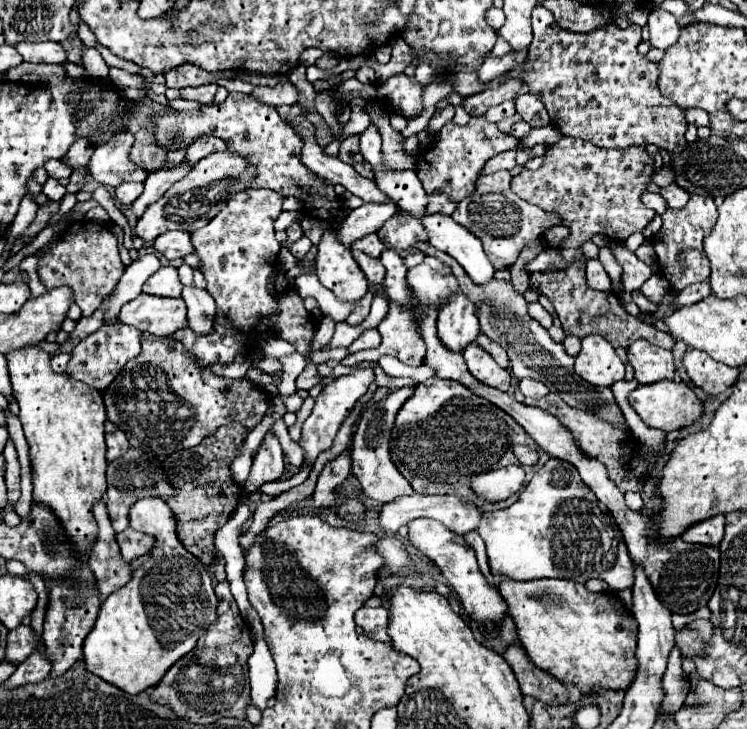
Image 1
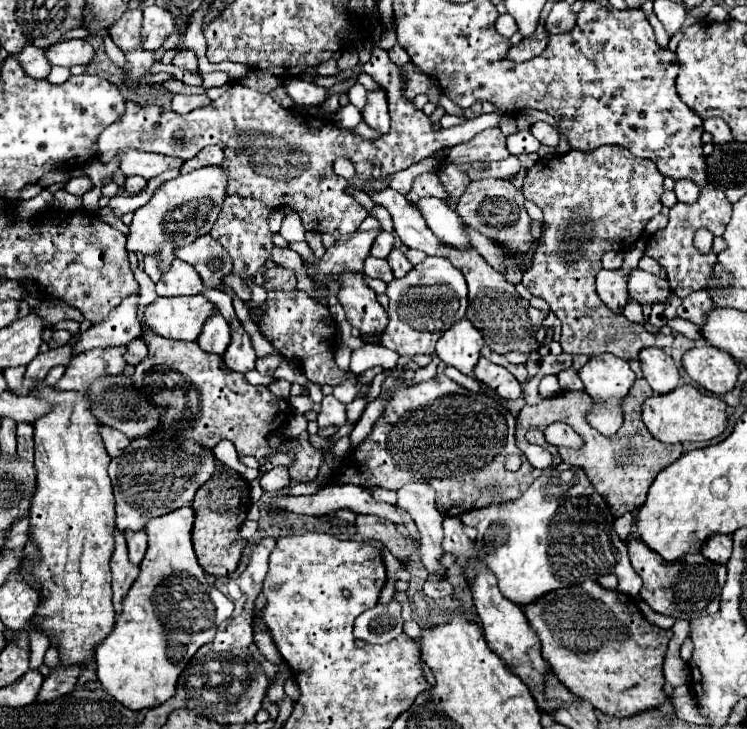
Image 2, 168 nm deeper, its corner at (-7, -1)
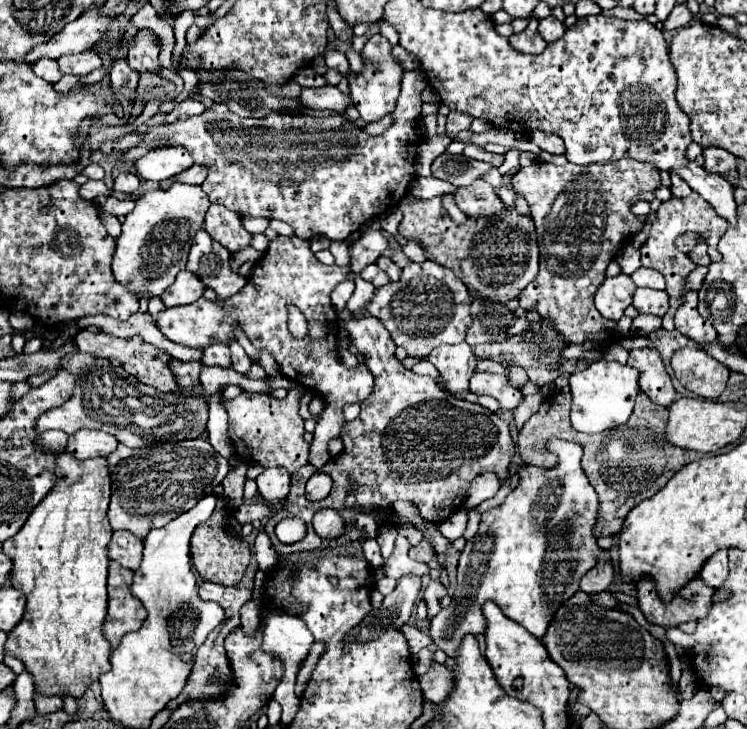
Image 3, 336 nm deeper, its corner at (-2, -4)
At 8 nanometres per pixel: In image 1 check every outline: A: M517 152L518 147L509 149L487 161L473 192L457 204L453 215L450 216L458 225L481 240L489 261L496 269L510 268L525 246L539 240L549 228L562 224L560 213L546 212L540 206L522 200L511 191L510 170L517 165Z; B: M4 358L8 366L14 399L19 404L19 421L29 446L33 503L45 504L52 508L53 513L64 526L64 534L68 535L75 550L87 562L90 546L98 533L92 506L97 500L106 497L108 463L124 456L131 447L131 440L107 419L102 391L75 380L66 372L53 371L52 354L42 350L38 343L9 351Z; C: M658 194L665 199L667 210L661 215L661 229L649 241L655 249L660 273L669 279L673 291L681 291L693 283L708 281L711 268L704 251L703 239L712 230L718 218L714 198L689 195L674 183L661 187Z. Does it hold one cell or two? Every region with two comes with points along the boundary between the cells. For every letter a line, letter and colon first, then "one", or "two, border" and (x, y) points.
A: two, border (509, 170), (498, 169), (492, 173), (482, 175)
B: two, border (107, 419), (103, 425), (103, 433), (105, 459), (108, 462)
C: two, border (690, 195), (683, 207), (667, 209)

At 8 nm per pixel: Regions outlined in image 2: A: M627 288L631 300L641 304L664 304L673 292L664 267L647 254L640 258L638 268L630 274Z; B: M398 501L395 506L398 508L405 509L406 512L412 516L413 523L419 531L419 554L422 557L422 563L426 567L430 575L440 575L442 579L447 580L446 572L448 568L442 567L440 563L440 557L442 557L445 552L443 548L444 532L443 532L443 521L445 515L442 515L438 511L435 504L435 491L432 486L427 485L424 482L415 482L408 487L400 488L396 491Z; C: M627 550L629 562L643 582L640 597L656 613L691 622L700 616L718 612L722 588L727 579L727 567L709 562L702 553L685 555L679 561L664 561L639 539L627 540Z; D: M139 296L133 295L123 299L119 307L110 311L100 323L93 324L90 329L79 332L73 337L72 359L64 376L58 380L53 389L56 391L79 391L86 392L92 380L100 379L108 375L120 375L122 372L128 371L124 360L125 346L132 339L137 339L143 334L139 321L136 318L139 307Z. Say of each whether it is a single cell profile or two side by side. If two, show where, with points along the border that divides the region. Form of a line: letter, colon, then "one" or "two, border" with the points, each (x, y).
A: two, border (638, 268), (652, 273), (666, 279)
B: one
C: one
D: two, border (124, 346), (96, 347), (73, 356)

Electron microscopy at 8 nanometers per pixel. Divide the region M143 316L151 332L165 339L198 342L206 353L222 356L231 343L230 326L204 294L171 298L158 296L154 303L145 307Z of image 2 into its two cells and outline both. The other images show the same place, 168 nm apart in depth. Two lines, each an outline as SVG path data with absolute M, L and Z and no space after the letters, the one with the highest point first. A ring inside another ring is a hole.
M204 294L160 297L145 307L145 324L151 332L165 339L197 342L198 336L217 310Z
M215 310L213 317L210 317L204 324L197 342L206 353L222 356L226 352L226 348L231 343L231 331L230 326L218 310Z

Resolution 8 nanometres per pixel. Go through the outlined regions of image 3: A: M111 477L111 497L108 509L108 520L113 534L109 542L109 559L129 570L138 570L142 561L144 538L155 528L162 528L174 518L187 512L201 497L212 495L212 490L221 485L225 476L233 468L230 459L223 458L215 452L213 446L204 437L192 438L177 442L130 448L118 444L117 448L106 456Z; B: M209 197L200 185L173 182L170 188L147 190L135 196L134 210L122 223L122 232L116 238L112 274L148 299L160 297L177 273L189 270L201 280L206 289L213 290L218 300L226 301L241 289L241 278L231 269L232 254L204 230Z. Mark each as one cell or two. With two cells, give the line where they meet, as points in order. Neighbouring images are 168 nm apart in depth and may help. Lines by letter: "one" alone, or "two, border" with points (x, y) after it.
A: two, border (114, 531), (117, 529), (127, 530), (143, 540)
B: two, border (203, 229), (201, 228), (192, 238), (185, 262), (186, 268)

